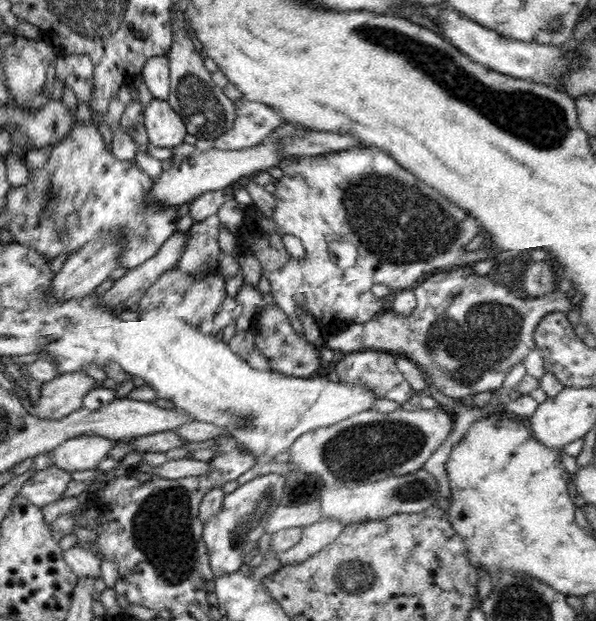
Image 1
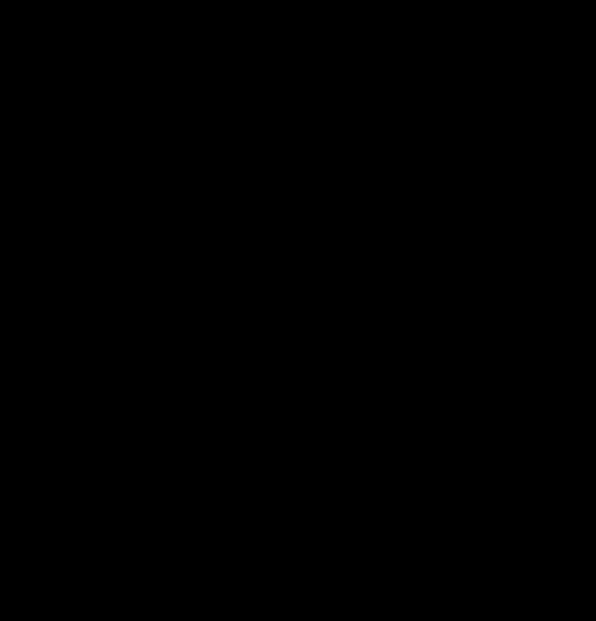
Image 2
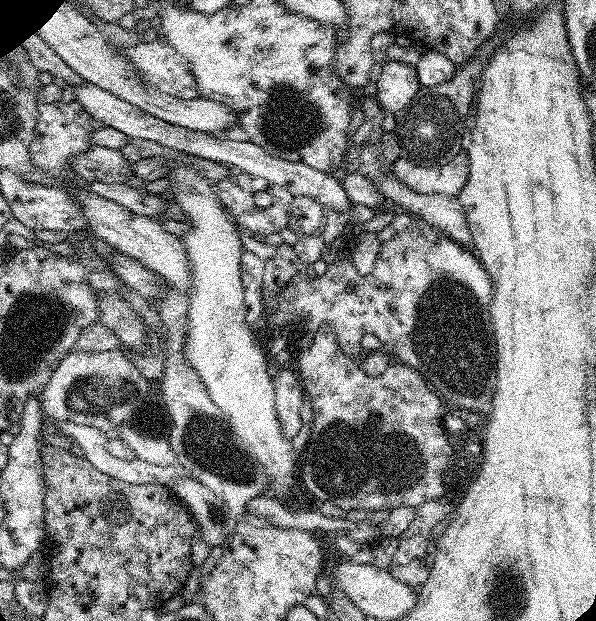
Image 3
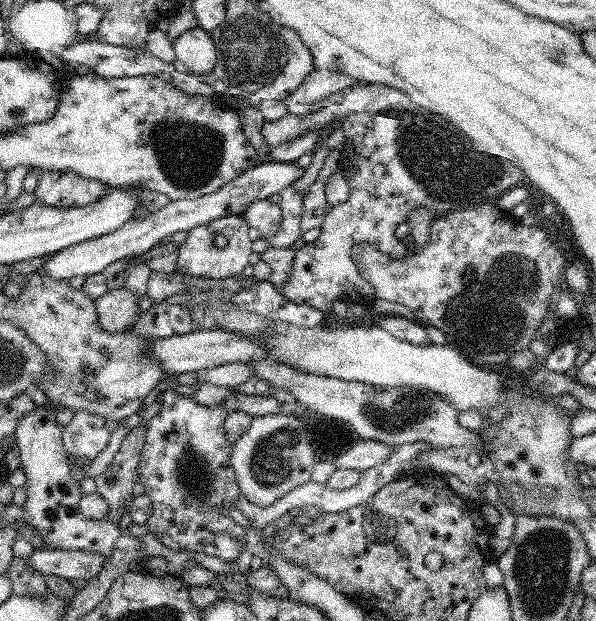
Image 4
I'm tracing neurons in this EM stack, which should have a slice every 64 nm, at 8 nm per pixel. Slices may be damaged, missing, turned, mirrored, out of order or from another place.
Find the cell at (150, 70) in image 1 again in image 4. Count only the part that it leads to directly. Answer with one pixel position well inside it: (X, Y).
(209, 8)

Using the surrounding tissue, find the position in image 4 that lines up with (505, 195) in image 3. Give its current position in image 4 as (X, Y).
(346, 23)

